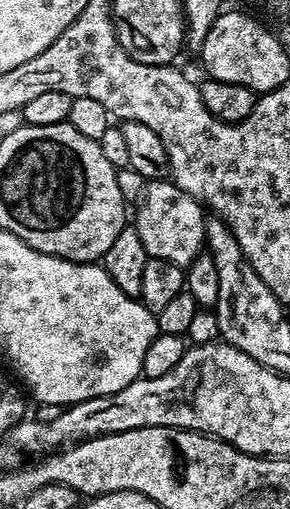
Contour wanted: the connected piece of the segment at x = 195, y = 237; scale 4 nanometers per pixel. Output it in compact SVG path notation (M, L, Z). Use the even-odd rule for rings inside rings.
M171 180L149 181L135 203L134 218L135 214L134 225L138 236L142 239L142 248L146 248L149 258L170 260L170 264L178 264L181 268L187 268L205 249L205 207L200 199L178 188L175 182Z

